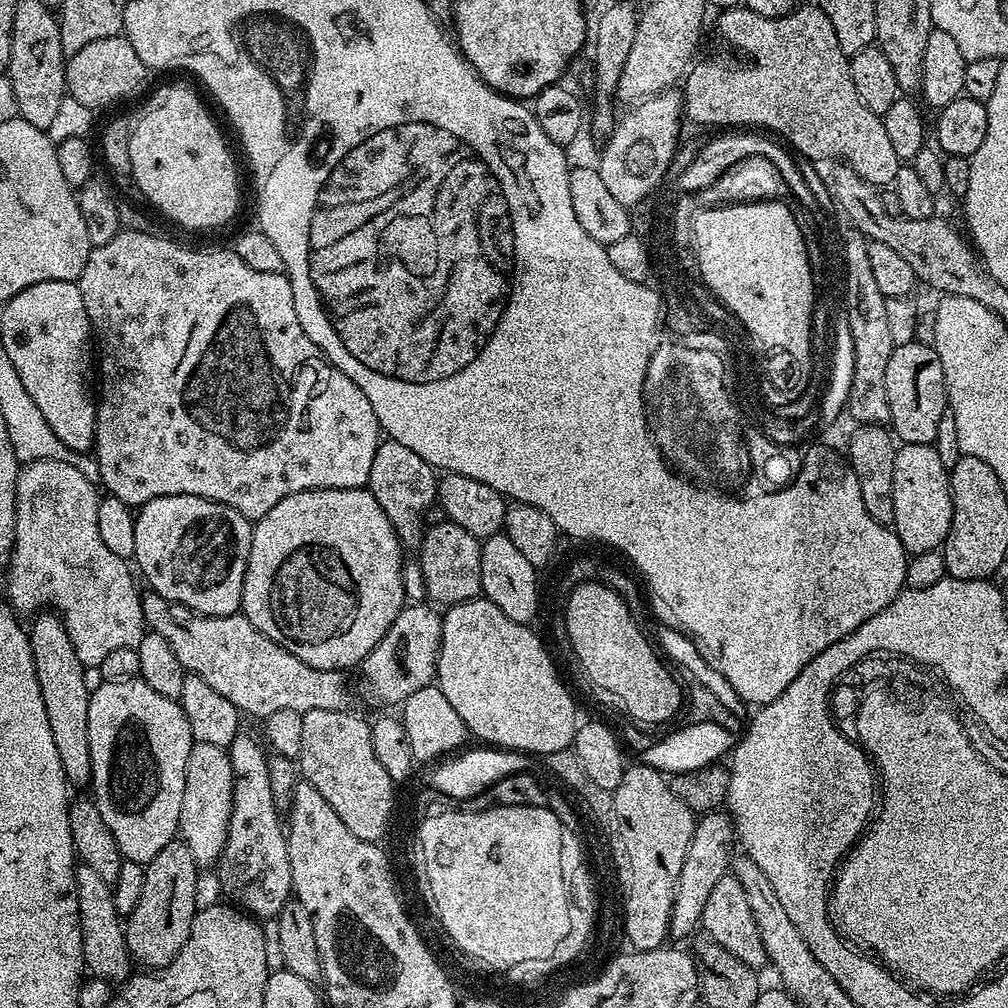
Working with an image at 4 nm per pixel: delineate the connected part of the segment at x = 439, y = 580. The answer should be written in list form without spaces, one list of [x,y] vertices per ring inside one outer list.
[[[451,522],[436,524],[423,533],[423,539],[418,545],[422,577],[425,579],[427,599],[437,605],[451,606],[467,600],[475,600],[481,595],[482,554],[481,541],[474,534],[462,530],[462,526]]]

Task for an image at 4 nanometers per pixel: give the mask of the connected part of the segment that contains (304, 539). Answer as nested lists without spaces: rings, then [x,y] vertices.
[[[367,487],[363,488],[319,488],[313,492],[299,492],[290,494],[278,502],[260,520],[255,521],[252,530],[252,541],[250,542],[250,554],[248,555],[248,565],[244,575],[244,589],[242,590],[242,614],[247,618],[255,628],[266,638],[278,642],[294,658],[302,658],[306,666],[314,666],[318,670],[327,672],[338,672],[349,670],[355,666],[363,665],[364,659],[382,642],[386,630],[398,618],[398,614],[406,606],[406,597],[404,595],[403,580],[406,560],[404,560],[405,549],[399,537],[396,536],[395,528],[391,525],[390,518],[386,516],[382,507],[378,504],[378,499]]]

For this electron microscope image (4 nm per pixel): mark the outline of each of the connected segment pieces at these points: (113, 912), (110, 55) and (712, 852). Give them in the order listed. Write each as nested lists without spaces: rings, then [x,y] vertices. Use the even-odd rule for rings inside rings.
[[[82,863],[75,870],[75,898],[78,902],[79,929],[82,930],[82,948],[85,969],[95,978],[111,984],[122,984],[131,975],[132,959],[125,942],[121,916],[114,906],[111,885],[98,873]]]
[[[121,34],[110,38],[98,38],[94,42],[90,42],[90,46],[82,46],[82,50],[78,50],[78,54],[67,57],[64,65],[64,86],[67,95],[78,98],[78,102],[82,102],[82,106],[99,110],[99,108],[108,108],[111,104],[116,104],[119,100],[134,95],[144,80],[144,74],[146,75],[146,65],[142,62],[142,58],[138,58],[138,54],[134,54],[134,46],[130,46],[127,36]]]
[[[727,811],[705,812],[697,819],[696,828],[686,850],[686,862],[682,862],[682,874],[678,874],[678,886],[674,890],[674,906],[670,910],[669,933],[675,936],[688,936],[701,927],[702,910],[718,878],[729,875],[730,861],[733,859],[734,821]]]

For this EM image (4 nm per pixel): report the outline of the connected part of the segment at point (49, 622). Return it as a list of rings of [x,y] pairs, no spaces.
[[[51,610],[41,611],[39,614],[31,617],[32,628],[28,632],[28,641],[30,642],[30,650],[34,654],[34,670],[38,674],[38,690],[42,690],[42,706],[46,706],[46,722],[50,722],[50,734],[54,734],[54,747],[58,749],[58,758],[64,767],[64,777],[67,778],[69,785],[84,784],[84,786],[92,783],[92,763],[90,762],[90,693],[88,692],[85,679],[83,677],[84,664],[78,662],[78,654],[74,654],[74,644],[70,642],[70,634],[66,634],[66,626],[64,621]]]

